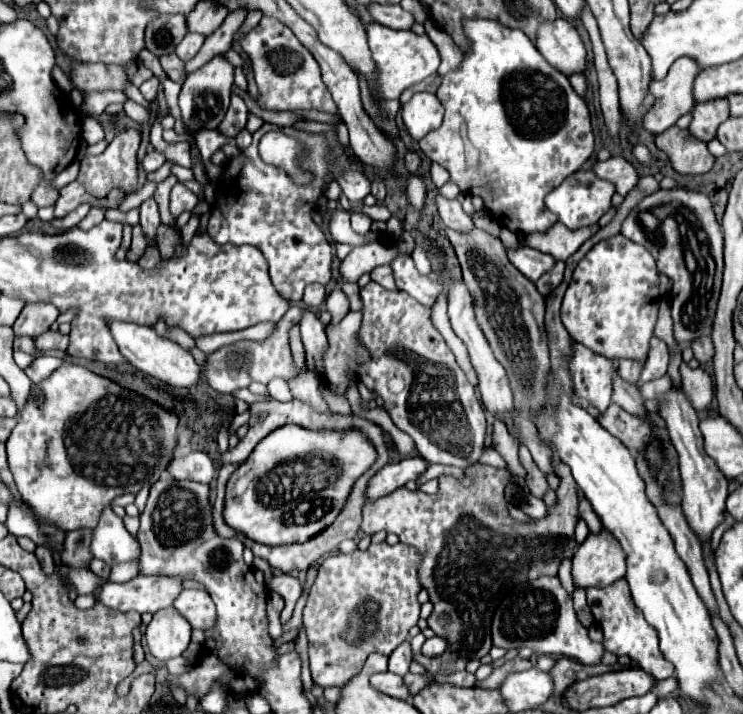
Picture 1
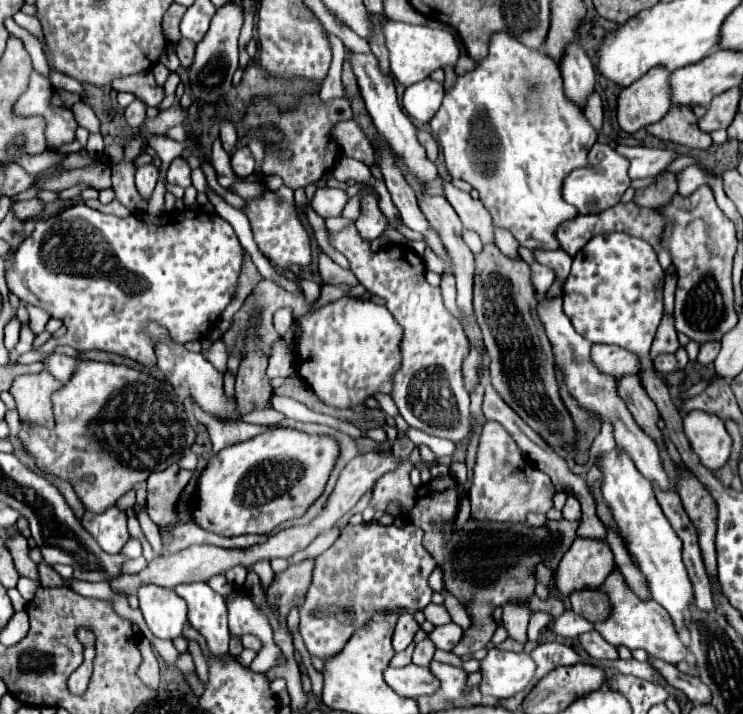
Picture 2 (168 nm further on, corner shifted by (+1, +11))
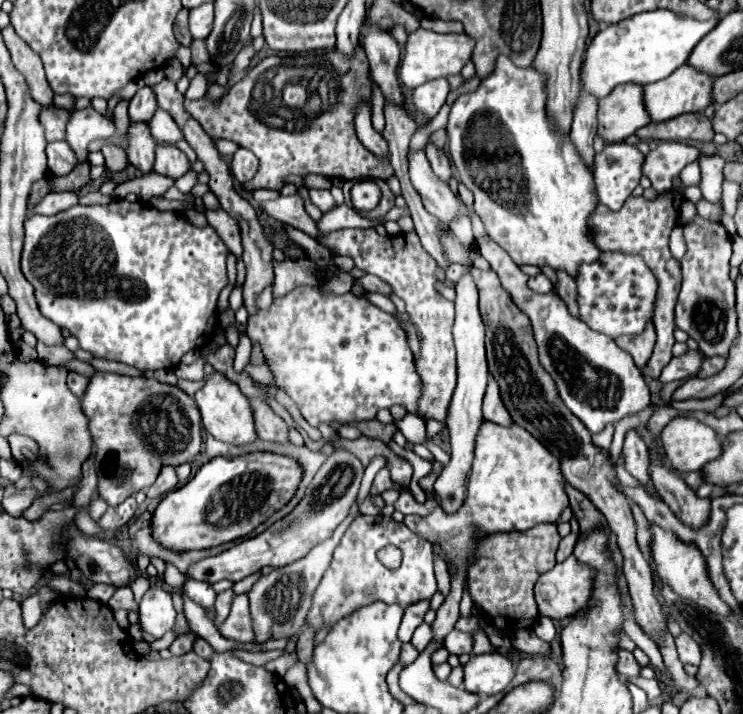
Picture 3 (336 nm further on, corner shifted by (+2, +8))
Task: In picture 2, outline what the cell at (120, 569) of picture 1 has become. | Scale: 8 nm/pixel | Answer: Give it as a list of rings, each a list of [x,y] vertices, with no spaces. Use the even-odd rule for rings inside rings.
[[[131,538],[131,540],[123,546],[123,550],[121,550],[121,554],[125,554],[129,560],[139,558],[141,552],[143,552],[143,546],[141,546],[141,542],[139,542],[137,538]]]

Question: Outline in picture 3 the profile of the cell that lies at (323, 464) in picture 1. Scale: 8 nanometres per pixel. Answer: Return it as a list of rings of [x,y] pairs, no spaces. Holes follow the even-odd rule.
[[[276,453],[214,457],[186,485],[170,491],[160,501],[152,513],[152,539],[164,549],[182,553],[210,549],[246,537],[290,501],[300,477],[302,467],[294,459]]]

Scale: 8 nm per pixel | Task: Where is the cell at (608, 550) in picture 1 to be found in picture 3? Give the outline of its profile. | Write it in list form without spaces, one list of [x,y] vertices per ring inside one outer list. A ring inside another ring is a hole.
[[[572,555],[564,563],[558,563],[556,567],[552,567],[536,581],[536,587],[534,587],[534,597],[536,597],[540,615],[554,621],[562,621],[576,615],[584,605],[588,605],[588,597],[592,595],[592,579],[594,579],[592,569],[586,565],[580,565],[576,559],[572,559]]]

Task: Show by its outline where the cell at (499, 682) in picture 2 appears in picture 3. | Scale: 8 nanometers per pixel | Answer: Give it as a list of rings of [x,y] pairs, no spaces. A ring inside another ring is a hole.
[[[484,653],[484,655],[470,655],[470,661],[464,665],[464,689],[476,693],[480,697],[504,691],[510,679],[514,677],[514,665],[502,653]]]

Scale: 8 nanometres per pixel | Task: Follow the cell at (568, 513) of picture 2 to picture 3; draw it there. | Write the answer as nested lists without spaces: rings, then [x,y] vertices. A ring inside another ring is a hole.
[[[572,519],[570,525],[572,525],[572,533],[560,541],[560,547],[558,547],[558,553],[556,553],[556,561],[558,561],[558,563],[564,561],[564,559],[568,559],[568,557],[572,555],[572,551],[574,551],[576,531],[578,531],[578,523],[576,523],[576,519]]]

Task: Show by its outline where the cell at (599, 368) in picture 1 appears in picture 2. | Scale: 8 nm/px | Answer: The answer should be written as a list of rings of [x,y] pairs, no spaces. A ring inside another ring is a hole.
[[[593,344],[591,346],[591,358],[597,370],[605,376],[621,378],[629,372],[639,372],[639,360],[633,352],[621,348],[621,346],[607,346],[607,344]]]

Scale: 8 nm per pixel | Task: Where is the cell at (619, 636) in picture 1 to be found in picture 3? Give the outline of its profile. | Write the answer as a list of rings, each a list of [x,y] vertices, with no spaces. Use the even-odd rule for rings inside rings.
[[[686,633],[676,637],[676,649],[678,649],[678,655],[680,655],[682,663],[692,663],[692,665],[700,663],[700,657],[702,657],[700,645],[696,641],[692,641]]]

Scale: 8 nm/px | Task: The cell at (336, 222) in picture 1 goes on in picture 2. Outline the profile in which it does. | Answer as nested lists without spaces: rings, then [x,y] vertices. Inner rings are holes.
[[[317,188],[313,200],[311,200],[311,208],[321,216],[321,218],[339,218],[345,204],[347,204],[349,196],[345,194],[345,190],[335,190],[335,188]]]

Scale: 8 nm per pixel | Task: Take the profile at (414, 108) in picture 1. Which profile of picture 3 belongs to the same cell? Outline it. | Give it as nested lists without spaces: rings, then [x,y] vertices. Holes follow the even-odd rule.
[[[448,79],[428,81],[428,83],[424,83],[412,91],[414,107],[432,119],[440,111],[440,107],[446,103],[448,91],[450,91]]]

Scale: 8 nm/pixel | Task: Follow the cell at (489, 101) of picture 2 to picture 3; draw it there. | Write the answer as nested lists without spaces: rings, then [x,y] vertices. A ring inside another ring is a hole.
[[[500,55],[492,75],[480,81],[474,93],[460,95],[452,105],[448,119],[448,145],[452,163],[458,169],[460,181],[474,193],[474,209],[480,215],[490,237],[518,265],[552,267],[566,271],[576,279],[582,263],[600,259],[600,249],[594,243],[588,219],[596,209],[596,189],[592,171],[578,157],[568,135],[554,135],[554,127],[546,119],[544,75],[534,67],[518,69],[506,55]]]

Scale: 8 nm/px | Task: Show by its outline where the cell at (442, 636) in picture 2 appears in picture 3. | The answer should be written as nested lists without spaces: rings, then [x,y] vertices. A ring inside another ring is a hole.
[[[454,629],[454,631],[450,631],[446,635],[444,645],[454,655],[460,655],[460,653],[468,653],[470,655],[472,647],[474,647],[474,637],[472,637],[472,633],[462,633],[462,631]]]

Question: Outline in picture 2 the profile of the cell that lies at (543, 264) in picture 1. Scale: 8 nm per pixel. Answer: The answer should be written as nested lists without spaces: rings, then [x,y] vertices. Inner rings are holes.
[[[561,248],[559,250],[533,250],[533,256],[535,256],[535,262],[553,268],[559,280],[565,280],[569,276],[573,258],[565,254]]]

